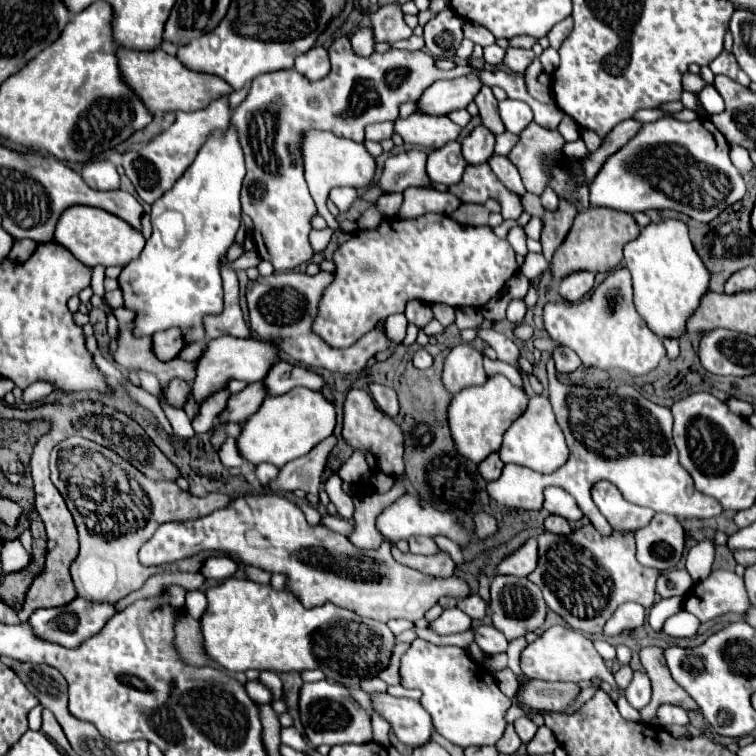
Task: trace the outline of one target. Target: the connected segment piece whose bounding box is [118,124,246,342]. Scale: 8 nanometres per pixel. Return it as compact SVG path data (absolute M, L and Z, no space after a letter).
M230 124L228 130L212 132L200 148L196 160L182 174L182 178L162 198L152 204L152 238L146 242L138 260L132 260L120 274L118 282L124 292L128 308L138 312L136 332L152 336L158 330L178 326L184 330L188 342L204 340L202 318L206 314L222 312L222 278L220 258L226 254L240 226L240 188L244 180L244 154L238 142L238 132Z

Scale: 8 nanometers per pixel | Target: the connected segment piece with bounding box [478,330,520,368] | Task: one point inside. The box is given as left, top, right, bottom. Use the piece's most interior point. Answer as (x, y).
(507, 351)

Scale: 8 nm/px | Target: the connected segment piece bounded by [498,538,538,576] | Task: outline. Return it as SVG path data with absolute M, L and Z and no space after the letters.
M530 538L520 550L516 550L498 566L498 572L512 576L528 576L536 568L536 550L536 540Z

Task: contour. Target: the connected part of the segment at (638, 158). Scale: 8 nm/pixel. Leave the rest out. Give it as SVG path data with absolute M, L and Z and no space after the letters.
M666 116L658 122L644 124L642 130L622 150L618 150L606 160L600 174L590 184L590 204L630 214L646 210L676 210L698 222L710 222L746 194L742 174L730 162L728 154L730 144L708 118L696 118L694 122L680 122L676 118Z

